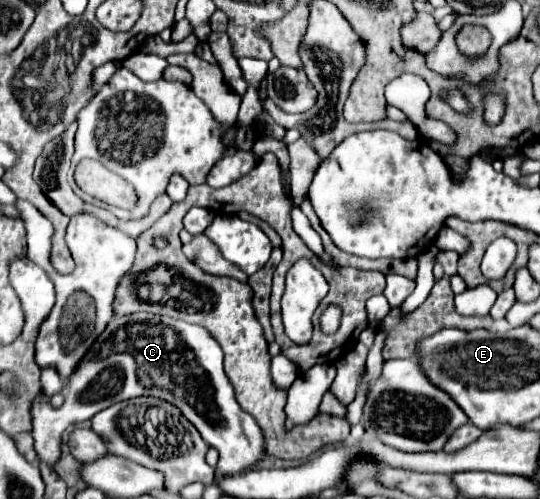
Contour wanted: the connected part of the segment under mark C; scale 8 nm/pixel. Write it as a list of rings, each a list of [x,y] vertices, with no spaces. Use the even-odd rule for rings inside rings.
[[[141,311],[115,315],[115,319],[111,319],[83,363],[79,363],[75,375],[71,375],[63,407],[53,409],[47,397],[37,399],[31,413],[39,461],[53,467],[61,459],[63,433],[73,423],[87,421],[113,403],[141,395],[167,399],[183,411],[201,437],[219,451],[215,469],[219,477],[247,471],[267,455],[263,431],[257,421],[239,407],[233,385],[223,371],[223,351],[209,331],[201,325]]]

